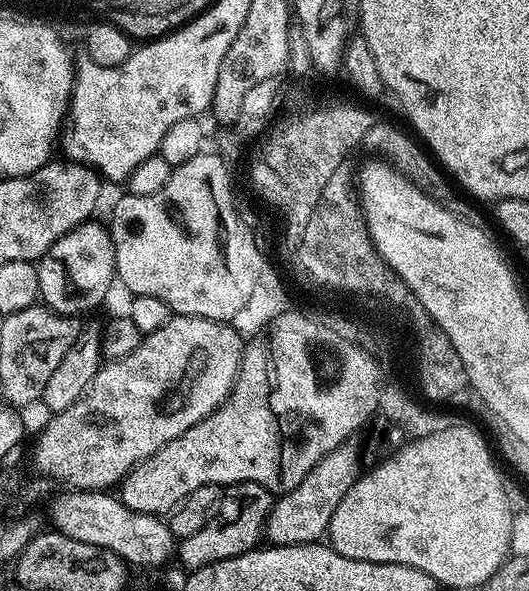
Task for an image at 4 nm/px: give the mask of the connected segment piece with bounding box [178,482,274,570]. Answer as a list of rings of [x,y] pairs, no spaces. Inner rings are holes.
[[[242,482],[229,487],[217,500],[216,509],[212,511],[212,517],[206,522],[206,526],[190,534],[190,538],[179,541],[178,560],[180,556],[185,569],[195,570],[219,560],[234,558],[257,547],[261,543],[273,503],[273,493],[266,491],[260,484]]]

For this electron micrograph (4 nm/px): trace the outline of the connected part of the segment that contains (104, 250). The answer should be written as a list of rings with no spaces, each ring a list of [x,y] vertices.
[[[85,222],[70,230],[44,256],[41,256],[36,269],[40,283],[40,300],[64,316],[79,317],[80,312],[96,308],[108,296],[112,280],[117,279],[114,242],[111,231],[100,224]]]

